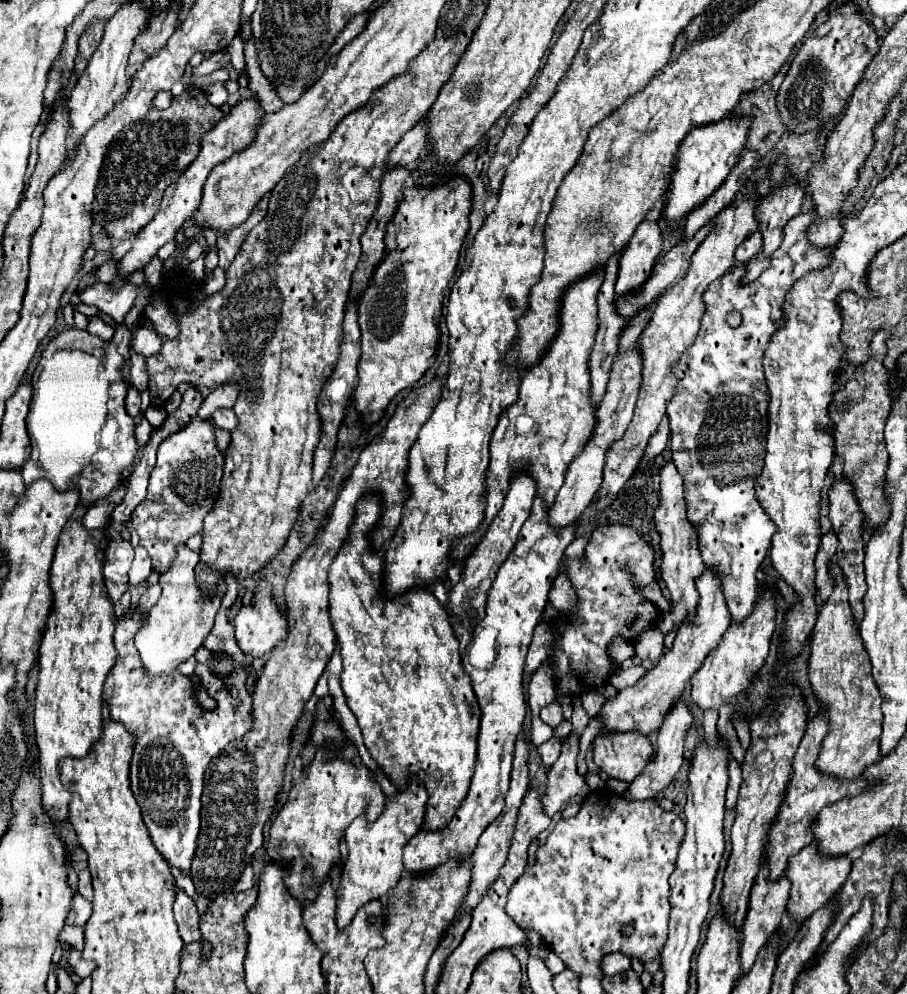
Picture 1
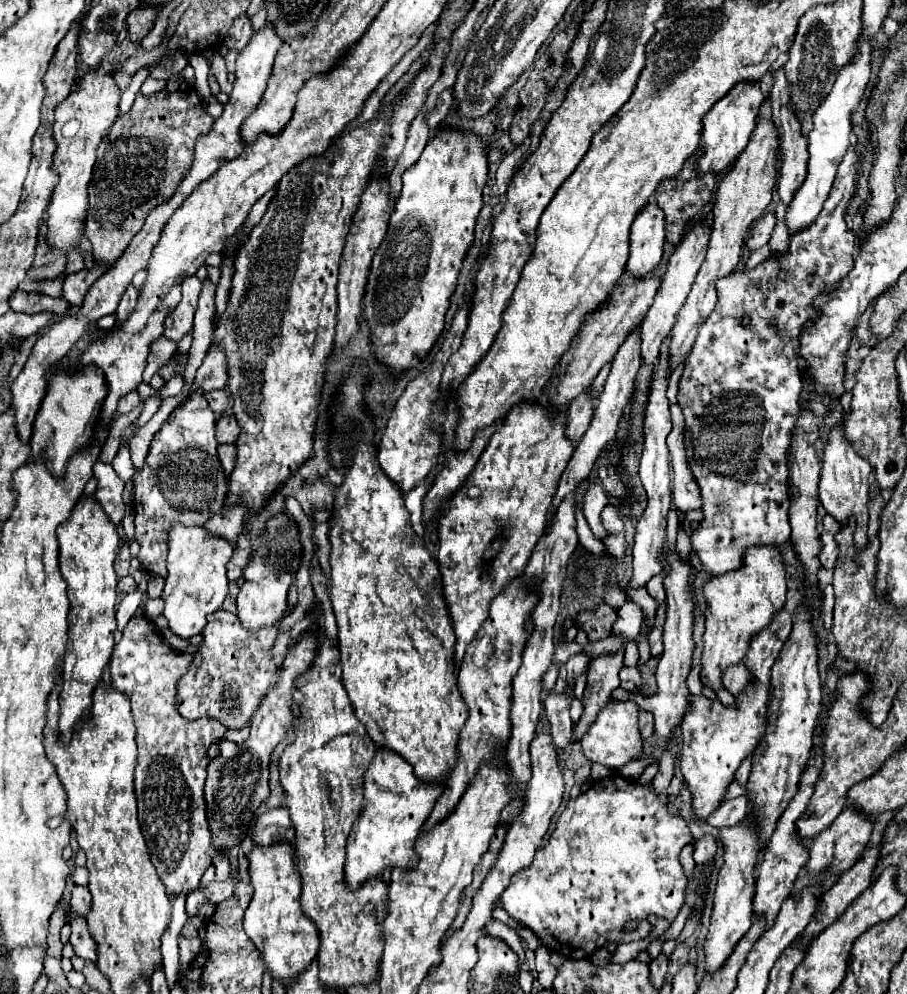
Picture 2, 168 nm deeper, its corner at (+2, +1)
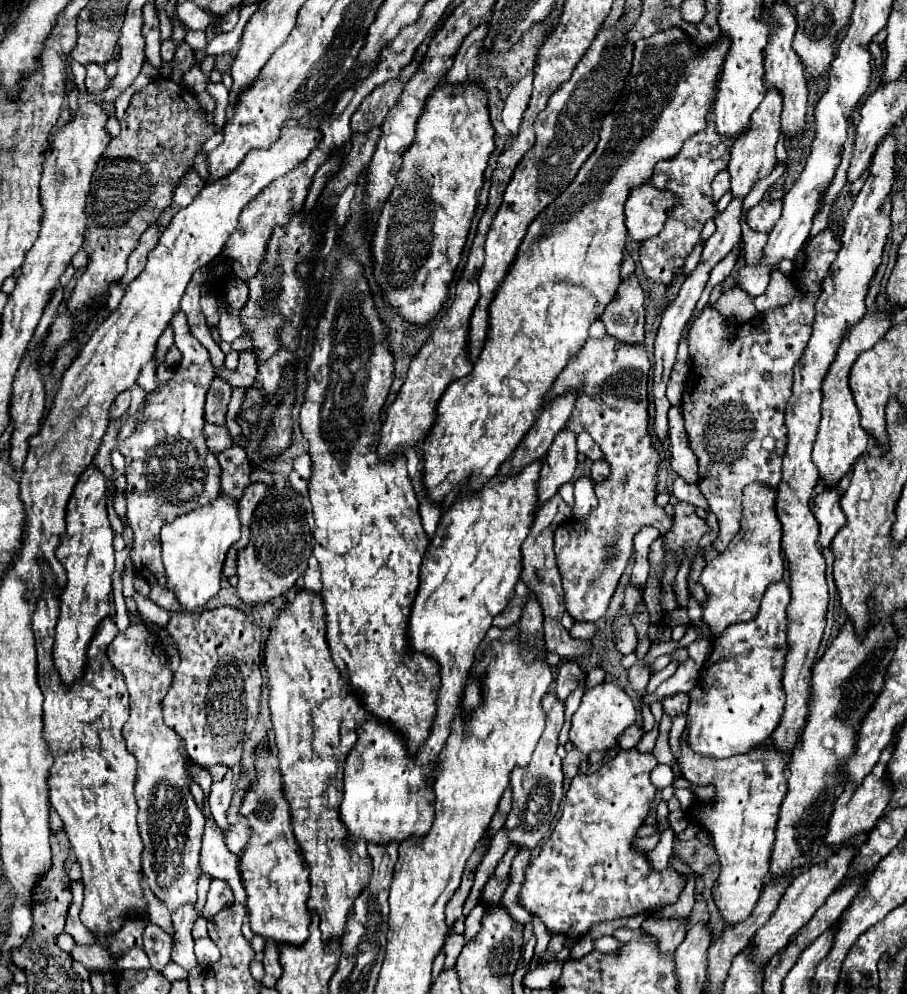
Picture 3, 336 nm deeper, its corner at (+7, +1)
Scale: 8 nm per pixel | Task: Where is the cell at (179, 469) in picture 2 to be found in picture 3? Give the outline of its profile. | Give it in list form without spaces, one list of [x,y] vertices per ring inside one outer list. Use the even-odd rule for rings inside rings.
[[[183,311],[173,315],[171,327],[175,333],[175,345],[183,353],[183,359],[175,365],[173,379],[165,387],[147,395],[147,405],[143,409],[137,431],[121,445],[121,453],[131,459],[125,465],[125,497],[127,519],[135,531],[133,561],[137,575],[149,581],[151,601],[167,611],[179,611],[177,601],[173,601],[173,593],[165,589],[159,529],[175,517],[215,501],[221,489],[221,467],[217,457],[207,449],[203,435],[205,393],[215,377],[215,367],[211,365],[207,349],[191,335]]]

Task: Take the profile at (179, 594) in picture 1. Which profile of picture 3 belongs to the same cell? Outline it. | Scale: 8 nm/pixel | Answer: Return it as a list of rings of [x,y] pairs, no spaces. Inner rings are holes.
[[[219,495],[217,501],[195,509],[193,513],[181,515],[175,521],[161,527],[161,549],[163,565],[167,573],[167,589],[175,593],[181,611],[195,611],[203,607],[221,589],[221,569],[225,553],[229,547],[239,541],[241,525],[237,517],[237,503],[225,495]]]

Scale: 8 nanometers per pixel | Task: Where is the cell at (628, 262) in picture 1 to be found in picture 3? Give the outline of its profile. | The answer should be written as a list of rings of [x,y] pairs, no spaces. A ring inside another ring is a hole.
[[[651,183],[633,189],[625,205],[625,225],[635,243],[655,237],[665,223],[665,213],[673,205],[673,195],[655,189]]]

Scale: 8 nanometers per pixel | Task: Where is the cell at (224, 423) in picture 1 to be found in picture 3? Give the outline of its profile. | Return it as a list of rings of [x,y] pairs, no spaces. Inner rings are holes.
[[[207,423],[205,425],[205,443],[207,443],[211,453],[219,453],[219,451],[223,451],[223,449],[233,445],[233,437],[229,435],[225,425]]]

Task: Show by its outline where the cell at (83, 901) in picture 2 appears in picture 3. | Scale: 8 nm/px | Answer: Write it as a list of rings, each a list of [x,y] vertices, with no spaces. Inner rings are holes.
[[[71,903],[71,905],[69,905],[67,923],[65,923],[65,933],[69,933],[69,935],[75,939],[75,943],[79,943],[79,945],[91,945],[91,943],[93,943],[93,935],[81,925],[79,909],[81,909],[81,905],[77,905],[77,903]]]

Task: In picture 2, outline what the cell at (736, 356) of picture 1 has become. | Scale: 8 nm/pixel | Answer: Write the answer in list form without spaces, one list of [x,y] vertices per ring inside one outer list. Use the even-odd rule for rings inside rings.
[[[850,145],[822,213],[808,229],[790,237],[790,251],[786,255],[770,255],[752,271],[734,271],[716,281],[716,309],[698,329],[698,337],[686,359],[678,403],[686,417],[684,445],[688,465],[700,485],[704,511],[702,527],[692,535],[692,549],[698,553],[708,575],[738,569],[750,545],[780,545],[790,537],[786,451],[798,419],[798,397],[802,389],[798,333],[802,333],[810,317],[818,317],[812,307],[814,297],[838,289],[838,281],[842,281],[842,277],[850,273],[850,265],[854,265],[856,235],[848,231],[844,215],[856,193],[856,161],[858,151]],[[744,315],[750,315],[748,323],[742,321]]]

